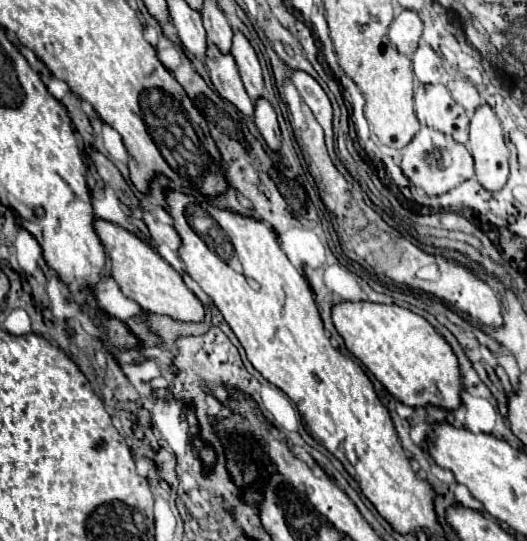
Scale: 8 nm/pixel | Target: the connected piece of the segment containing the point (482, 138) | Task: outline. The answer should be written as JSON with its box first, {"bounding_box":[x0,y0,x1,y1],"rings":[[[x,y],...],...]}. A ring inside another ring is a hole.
{"bounding_box":[469,103,509,191],"rings":[[[487,103],[481,105],[471,119],[469,147],[475,159],[477,181],[487,191],[501,191],[509,177],[509,149],[505,145],[501,123]]]}

